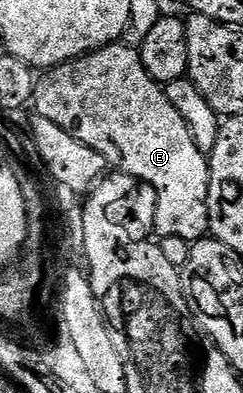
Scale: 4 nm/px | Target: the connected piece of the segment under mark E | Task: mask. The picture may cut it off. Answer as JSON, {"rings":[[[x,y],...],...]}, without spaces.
{"rings":[[[117,42],[110,45],[109,48],[99,48],[96,52],[89,52],[88,55],[82,56],[78,60],[67,60],[65,64],[60,64],[57,68],[47,69],[36,81],[34,112],[35,115],[42,118],[50,118],[50,122],[58,122],[58,126],[62,126],[62,130],[77,136],[86,146],[90,146],[90,150],[98,150],[98,154],[102,154],[102,158],[106,158],[109,165],[115,166],[119,171],[130,174],[144,184],[150,185],[156,191],[156,232],[161,237],[186,238],[189,242],[195,242],[203,240],[209,235],[208,156],[202,150],[198,150],[198,146],[194,146],[194,138],[190,134],[186,122],[182,122],[182,114],[178,114],[178,110],[174,110],[174,106],[166,98],[163,87],[152,80],[150,74],[146,74],[137,49],[128,48],[125,43]]]}

